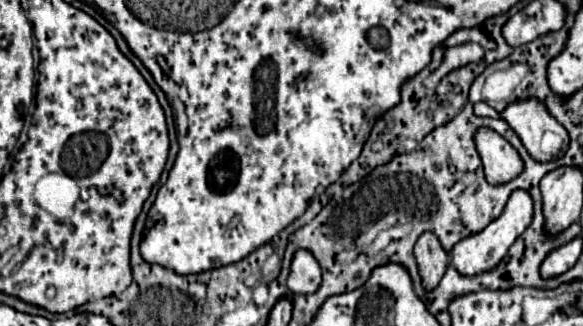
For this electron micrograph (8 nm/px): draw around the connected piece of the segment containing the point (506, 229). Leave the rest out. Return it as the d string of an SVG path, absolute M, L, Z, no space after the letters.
M515 190L507 202L507 208L503 212L503 216L499 216L495 222L491 222L483 232L469 236L467 240L461 240L453 252L451 252L451 266L461 274L461 276L475 276L481 272L489 272L495 270L497 264L505 258L509 246L517 240L517 236L527 228L527 224L531 224L531 216L533 216L533 200L531 196L527 196L527 192L523 190Z

